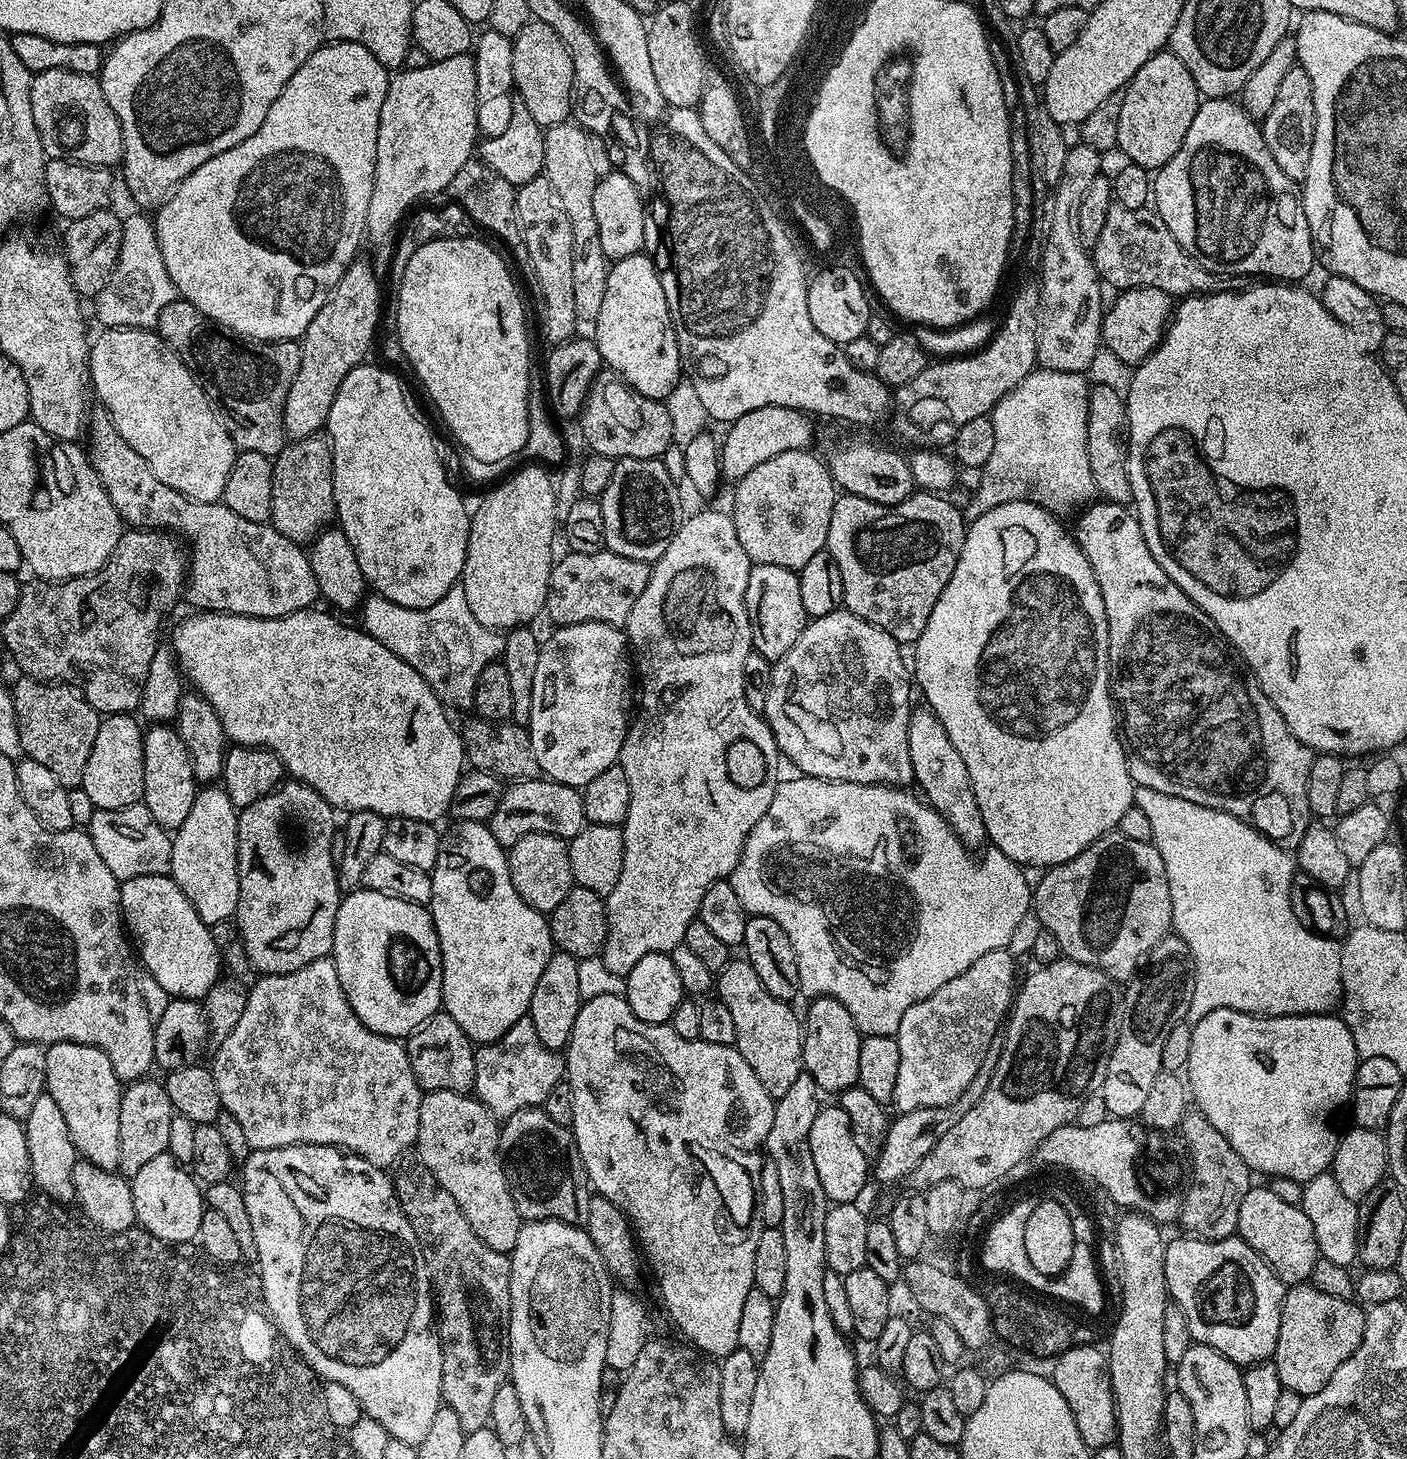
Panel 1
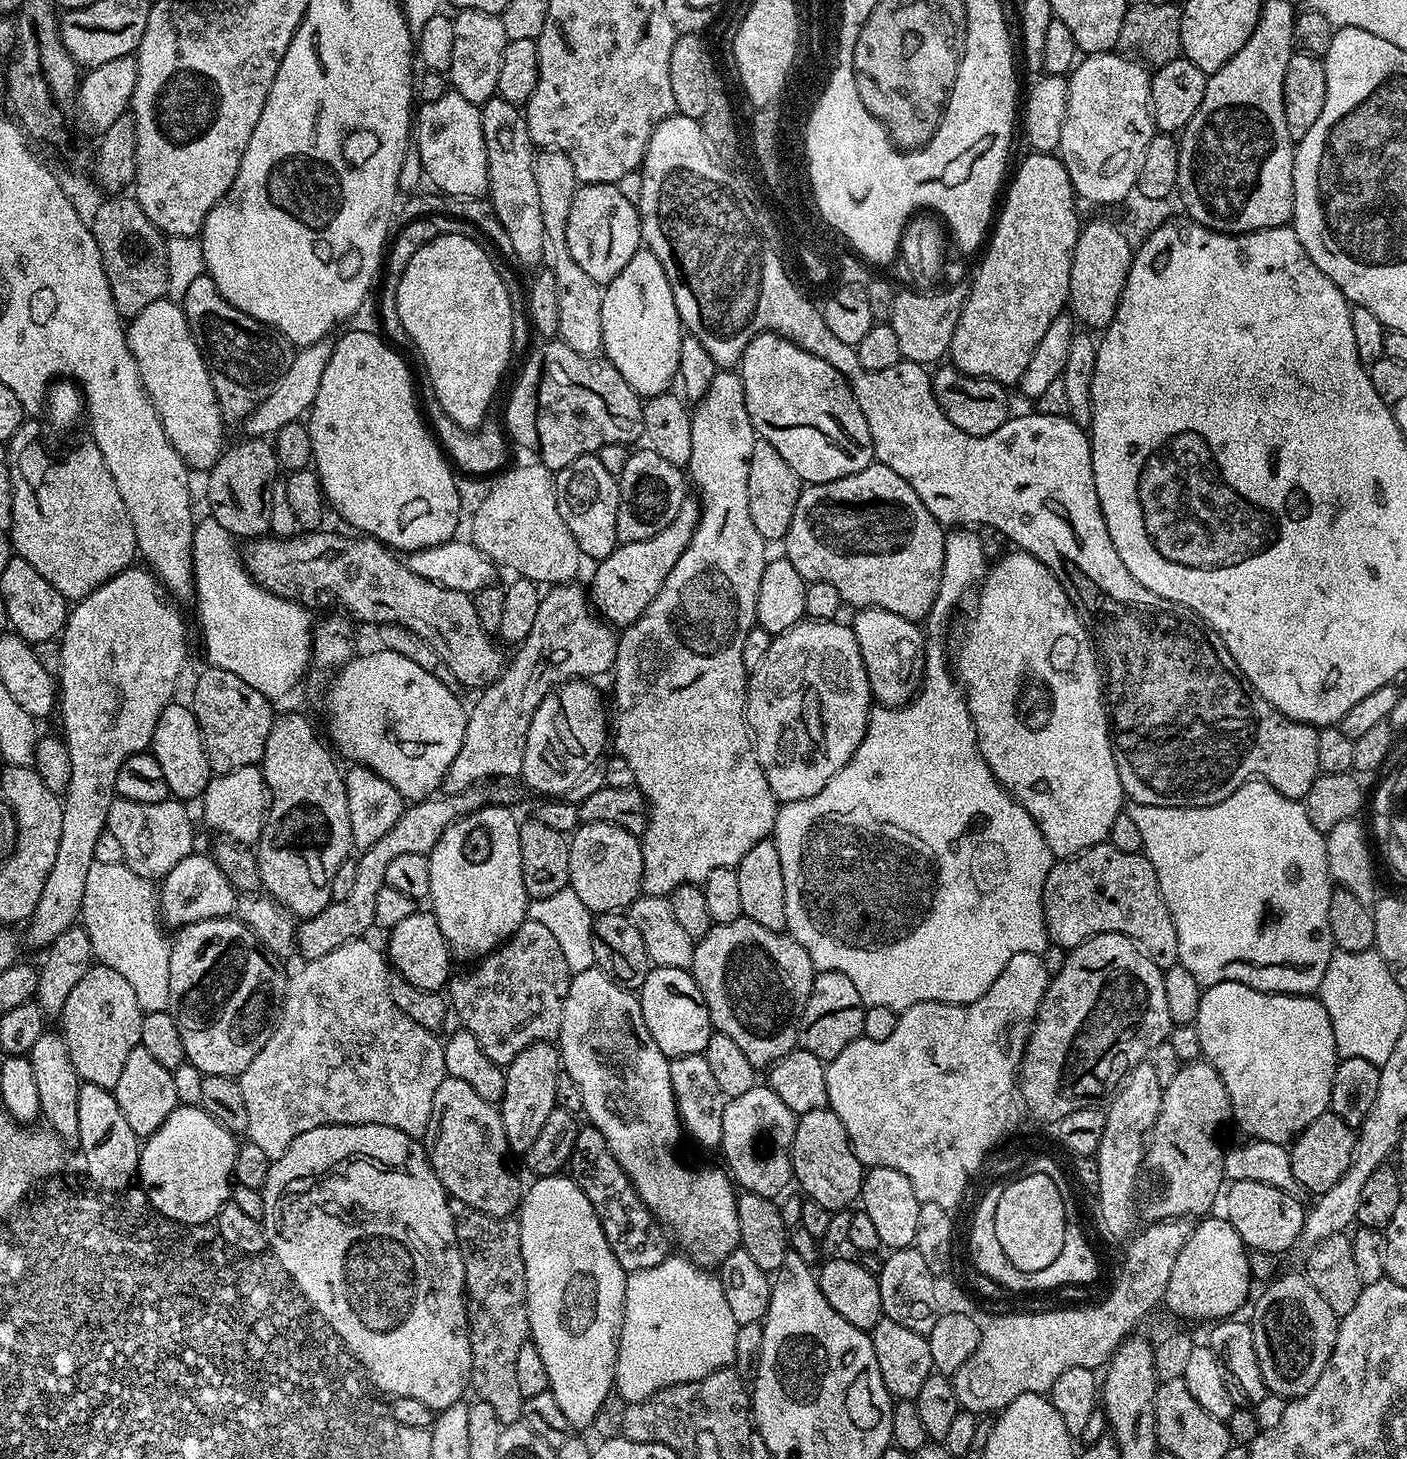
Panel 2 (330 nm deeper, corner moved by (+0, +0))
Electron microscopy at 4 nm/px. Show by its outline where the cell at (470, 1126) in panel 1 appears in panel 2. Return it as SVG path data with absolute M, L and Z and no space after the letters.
M445 1075L438 1090L434 1090L432 1115L438 1118L436 1141L432 1148L430 1144L432 1169L449 1197L466 1202L482 1214L511 1217L520 1207L522 1184L504 1165L504 1155L509 1155L510 1149L499 1107L478 1095L462 1078Z

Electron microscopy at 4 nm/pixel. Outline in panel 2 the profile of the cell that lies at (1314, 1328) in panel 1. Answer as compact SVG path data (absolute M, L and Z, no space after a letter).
M1304 1274L1298 1276L1280 1276L1251 1305L1250 1323L1254 1334L1254 1351L1258 1354L1258 1366L1262 1366L1262 1378L1269 1393L1274 1396L1295 1398L1306 1394L1322 1374L1330 1354L1334 1350L1336 1335L1340 1329L1338 1317L1330 1305L1314 1290Z

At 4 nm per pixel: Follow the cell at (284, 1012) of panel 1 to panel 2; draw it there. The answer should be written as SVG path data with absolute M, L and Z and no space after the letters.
M361 938L346 942L342 946L338 946L338 950L330 950L330 954L322 954L322 958L314 958L301 963L301 968L296 973L293 971L289 975L284 1005L280 1011L280 1017L276 1019L274 1030L262 1046L262 1050L258 1050L258 1054L254 1054L254 1062L250 1062L250 1066L246 1066L244 1073L238 1077L242 1086L242 1099L246 1101L247 1139L254 1146L259 1146L266 1153L266 1158L270 1162L282 1158L282 1154L286 1154L286 1150L290 1146L290 1142L294 1142L294 1138L306 1134L306 1130L314 1130L327 1124L394 1126L394 1130L402 1130L406 1134L420 1138L423 1137L424 1127L427 1126L428 1120L430 1124L433 1119L434 1090L438 1090L438 1086L446 1075L444 1045L441 1037L436 1037L439 1035L433 1029L418 1026L418 1022L414 1022L414 1018L406 1018L406 1014L402 1014L402 1010L398 1010L398 1006L394 1006L388 985L389 961L386 959L385 953L381 949L379 952L370 941L371 939Z

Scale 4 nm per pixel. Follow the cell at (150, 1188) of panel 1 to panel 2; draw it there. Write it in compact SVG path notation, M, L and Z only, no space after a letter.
M177 1106L171 1114L168 1115L166 1122L162 1122L160 1129L158 1129L154 1135L147 1137L147 1139L143 1141L140 1150L140 1171L138 1173L138 1180L142 1185L142 1191L148 1195L149 1202L151 1202L163 1216L170 1220L177 1220L181 1224L205 1224L213 1221L216 1215L222 1210L222 1206L229 1203L232 1194L234 1187L232 1171L234 1170L234 1162L236 1161L237 1147L238 1140L233 1132L226 1130L210 1113L205 1112L203 1108L199 1106Z

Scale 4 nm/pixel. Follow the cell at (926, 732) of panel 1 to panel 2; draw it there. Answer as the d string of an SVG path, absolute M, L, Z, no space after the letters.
M861 608L855 615L850 620L850 627L864 659L873 701L885 708L898 708L909 703L920 691L920 682L924 678L926 636L921 625L902 618L902 614L890 614L890 610L881 608Z

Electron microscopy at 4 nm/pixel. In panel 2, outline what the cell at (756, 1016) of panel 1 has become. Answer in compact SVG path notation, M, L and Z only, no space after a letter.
M743 915L734 922L713 924L712 929L696 941L690 971L702 990L713 1029L726 1034L726 1038L734 1038L742 1054L750 1058L757 1070L767 1069L797 1047L796 1028L800 1024L806 998L810 998L817 969L812 967L810 954L806 954L806 950L802 950L799 942L787 931L766 930L766 926L758 926L758 922L750 922L750 918Z

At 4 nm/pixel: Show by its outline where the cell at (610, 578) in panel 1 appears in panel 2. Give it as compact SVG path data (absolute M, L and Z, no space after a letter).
M569 582L549 587L540 597L538 615L534 617L534 627L530 634L515 649L516 657L507 661L497 680L492 681L479 693L476 705L468 712L466 730L462 738L462 750L458 758L450 762L442 785L445 793L464 791L485 782L508 782L511 776L520 776L522 758L526 746L526 734L534 718L534 710L547 698L553 688L577 678L596 678L603 672L611 673L616 667L618 654L618 632L613 625L605 622L594 611L587 591L579 588L579 583Z

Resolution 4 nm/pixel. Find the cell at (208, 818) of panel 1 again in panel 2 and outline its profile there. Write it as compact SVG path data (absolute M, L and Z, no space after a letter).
M251 764L233 772L213 775L202 797L204 820L221 837L245 846L255 845L262 834L264 817L268 814L268 784L264 781L263 767Z

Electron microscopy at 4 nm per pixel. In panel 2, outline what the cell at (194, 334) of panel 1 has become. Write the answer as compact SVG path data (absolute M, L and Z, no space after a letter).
M206 274L194 278L186 290L182 307L190 334L204 355L220 415L228 422L247 420L249 414L274 391L282 374L286 374L290 359L288 341L273 328L250 318L250 314L242 314L242 310L230 306Z

